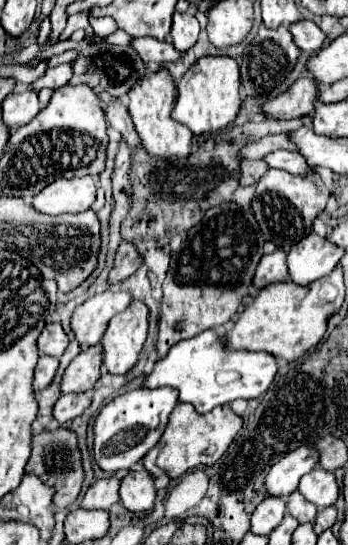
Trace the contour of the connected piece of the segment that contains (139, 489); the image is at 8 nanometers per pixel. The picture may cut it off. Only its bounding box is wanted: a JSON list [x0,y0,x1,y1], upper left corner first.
[121,471,155,513]

